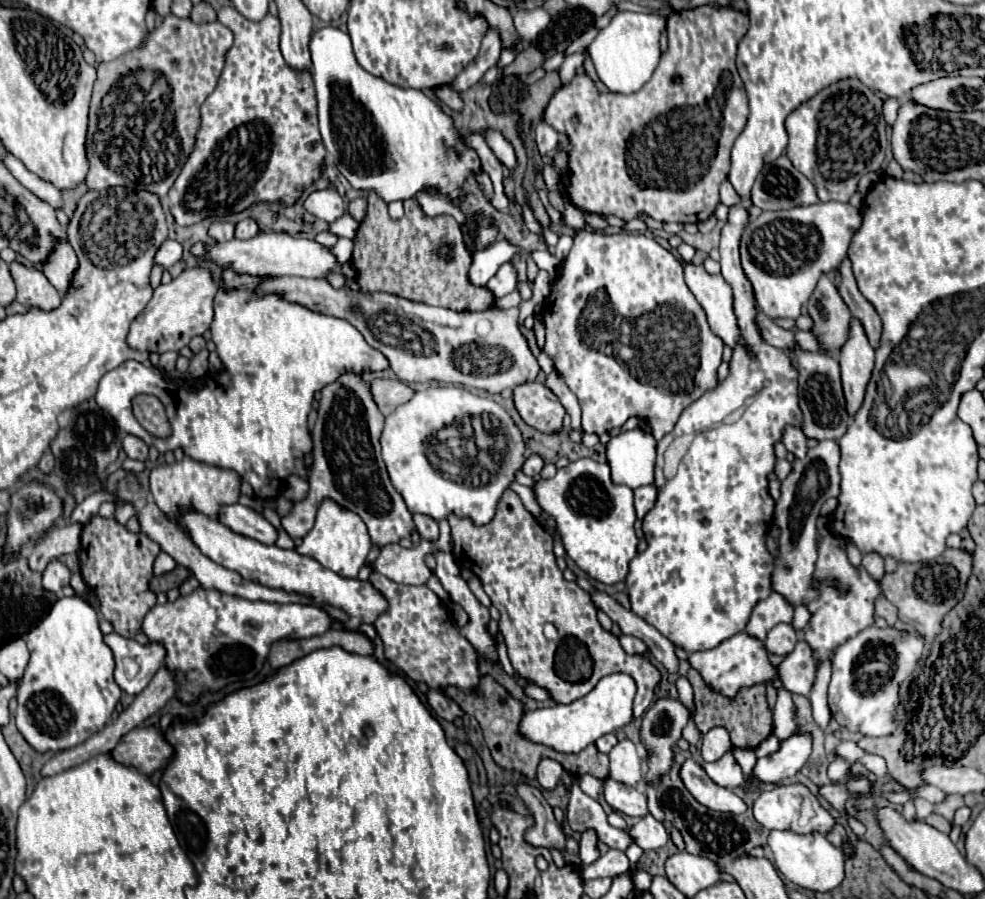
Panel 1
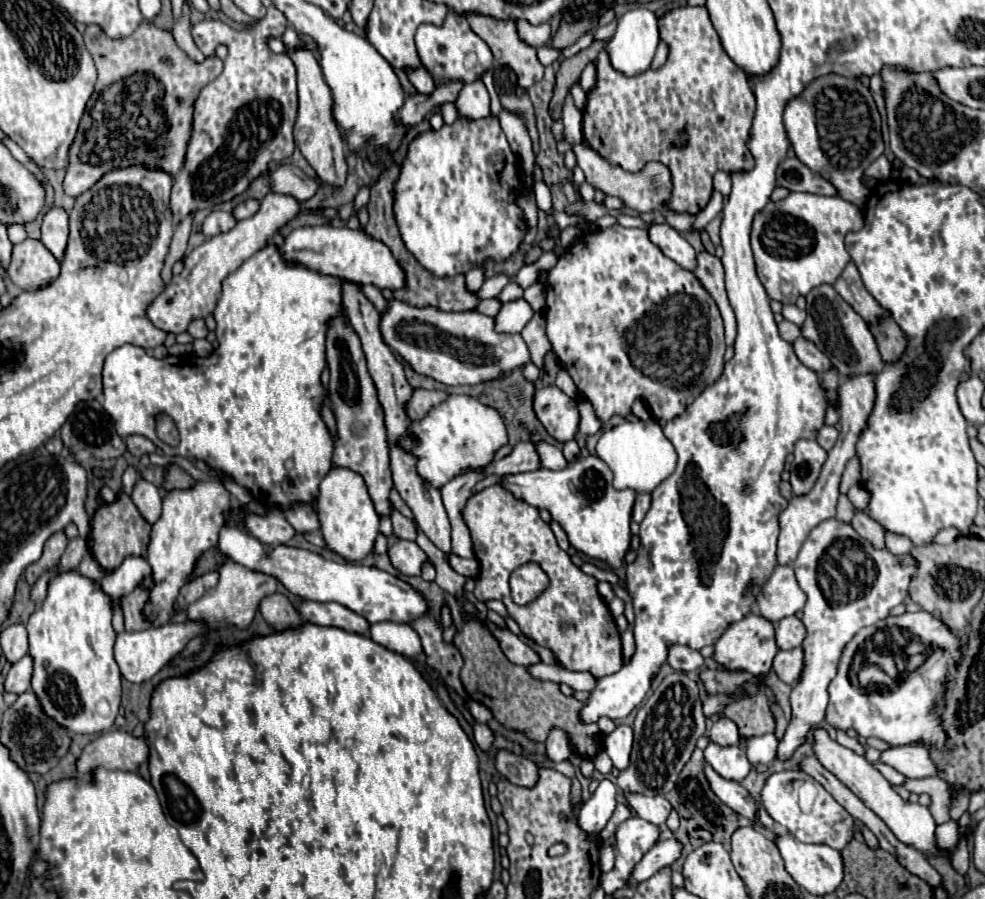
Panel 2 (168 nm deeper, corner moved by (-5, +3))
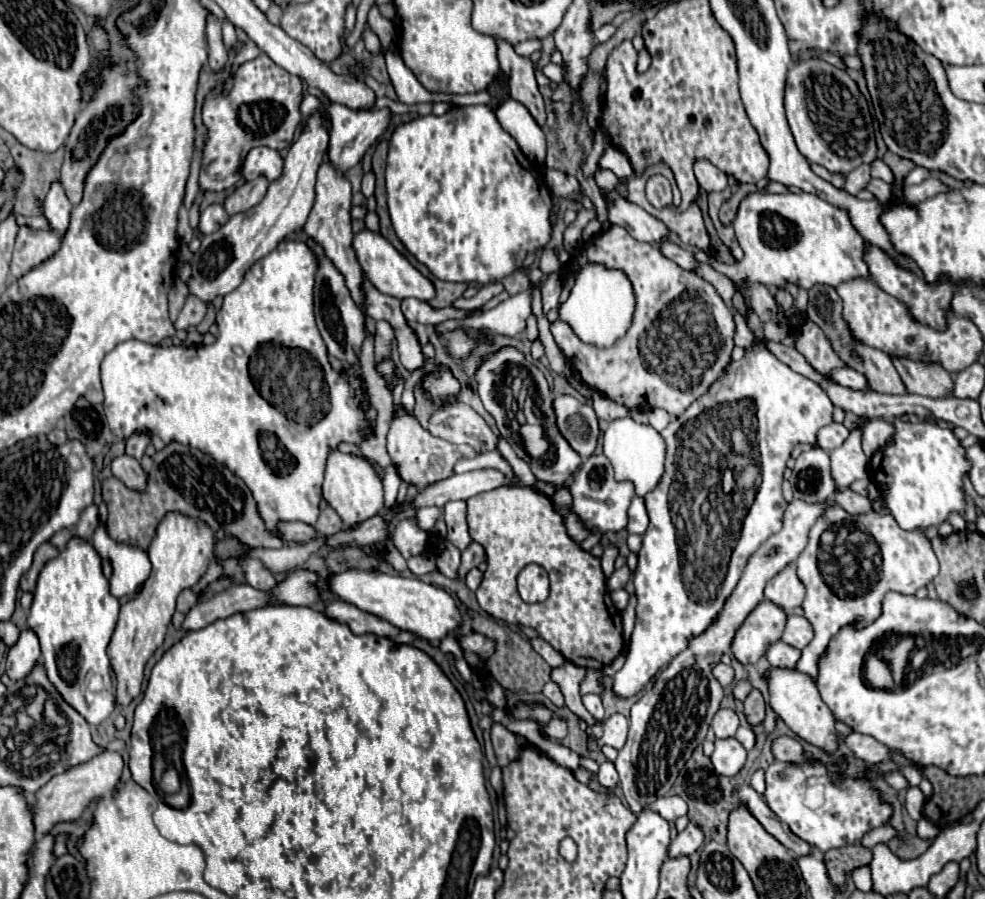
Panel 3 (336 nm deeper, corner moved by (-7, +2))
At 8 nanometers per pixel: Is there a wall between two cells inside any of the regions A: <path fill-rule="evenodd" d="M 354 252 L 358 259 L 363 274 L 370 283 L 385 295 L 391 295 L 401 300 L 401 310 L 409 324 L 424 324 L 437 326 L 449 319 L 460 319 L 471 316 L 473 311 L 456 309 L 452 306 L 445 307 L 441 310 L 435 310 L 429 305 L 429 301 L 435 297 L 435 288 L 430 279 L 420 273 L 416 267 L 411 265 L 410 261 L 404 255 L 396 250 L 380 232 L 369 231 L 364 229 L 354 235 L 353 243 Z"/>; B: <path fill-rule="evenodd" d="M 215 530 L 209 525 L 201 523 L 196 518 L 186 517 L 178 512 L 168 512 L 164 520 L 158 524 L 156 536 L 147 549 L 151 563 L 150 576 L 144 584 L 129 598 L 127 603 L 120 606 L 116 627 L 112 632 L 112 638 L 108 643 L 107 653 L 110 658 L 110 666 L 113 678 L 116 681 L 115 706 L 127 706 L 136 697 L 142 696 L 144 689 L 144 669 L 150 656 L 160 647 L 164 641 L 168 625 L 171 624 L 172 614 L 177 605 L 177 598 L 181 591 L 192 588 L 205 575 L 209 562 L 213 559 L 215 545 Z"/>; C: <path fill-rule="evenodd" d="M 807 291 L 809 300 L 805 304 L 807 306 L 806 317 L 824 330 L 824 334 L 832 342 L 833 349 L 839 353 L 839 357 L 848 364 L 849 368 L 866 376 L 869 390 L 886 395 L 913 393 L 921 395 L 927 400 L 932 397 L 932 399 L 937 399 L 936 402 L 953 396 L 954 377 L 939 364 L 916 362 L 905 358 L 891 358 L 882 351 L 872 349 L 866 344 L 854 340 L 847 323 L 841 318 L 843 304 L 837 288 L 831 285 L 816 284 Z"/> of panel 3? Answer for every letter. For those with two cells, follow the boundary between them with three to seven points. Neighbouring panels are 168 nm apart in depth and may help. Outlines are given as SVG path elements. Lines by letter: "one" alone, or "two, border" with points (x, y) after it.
A: two, border (400, 299), (415, 297), (428, 302)
B: one
C: two, border (893, 358), (892, 364), (907, 392)

